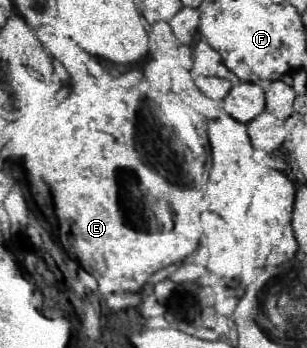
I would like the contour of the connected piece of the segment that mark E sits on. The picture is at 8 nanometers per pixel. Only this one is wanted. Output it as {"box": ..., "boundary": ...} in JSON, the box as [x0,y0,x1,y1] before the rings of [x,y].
{"box":[35,25,209,291],"boundary":[[[47,25],[35,27],[35,35],[45,43],[47,53],[71,73],[71,91],[65,107],[69,105],[71,109],[73,129],[77,133],[67,163],[49,177],[49,185],[55,191],[57,215],[61,223],[69,223],[75,231],[73,245],[67,253],[87,273],[107,275],[109,271],[119,271],[121,277],[125,277],[125,291],[141,291],[155,271],[185,261],[197,249],[201,239],[199,211],[183,207],[199,207],[209,175],[209,161],[191,153],[177,137],[177,131],[161,121],[157,103],[149,97],[151,87],[139,69],[125,71],[119,77],[93,77],[77,59],[79,51],[73,41],[61,43],[51,35],[51,27]]]}

